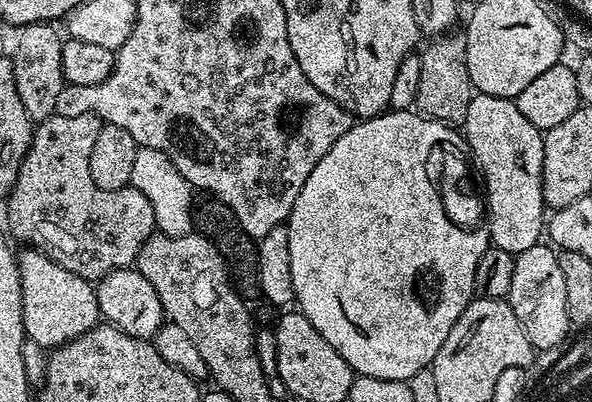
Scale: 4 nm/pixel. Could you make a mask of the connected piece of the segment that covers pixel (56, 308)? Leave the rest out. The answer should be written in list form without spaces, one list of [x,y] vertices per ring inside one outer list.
[[[26,247],[17,254],[22,292],[22,314],[27,338],[35,340],[47,351],[68,343],[99,324],[98,294],[91,282],[60,267],[50,254]]]

